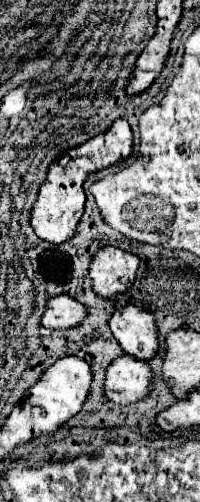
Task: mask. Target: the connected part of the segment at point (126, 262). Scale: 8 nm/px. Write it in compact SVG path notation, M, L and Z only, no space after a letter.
M104 247L92 255L92 265L88 277L92 281L92 289L100 297L116 297L132 287L136 279L140 259L118 247Z

